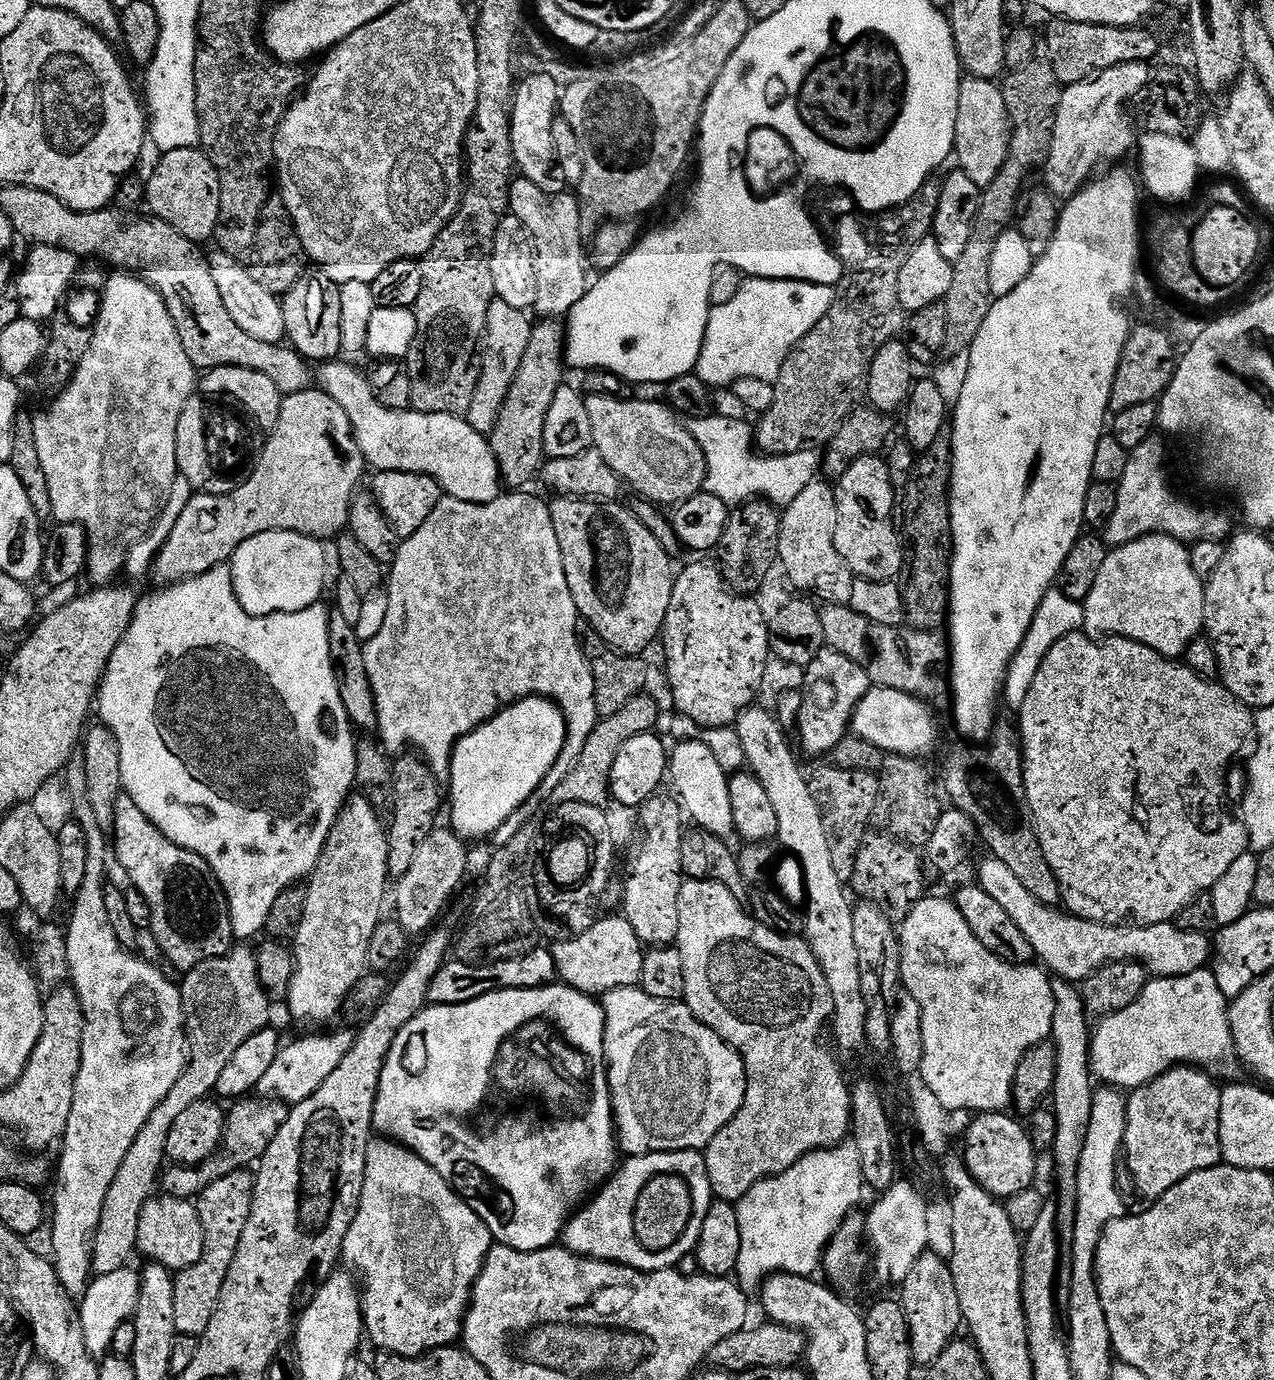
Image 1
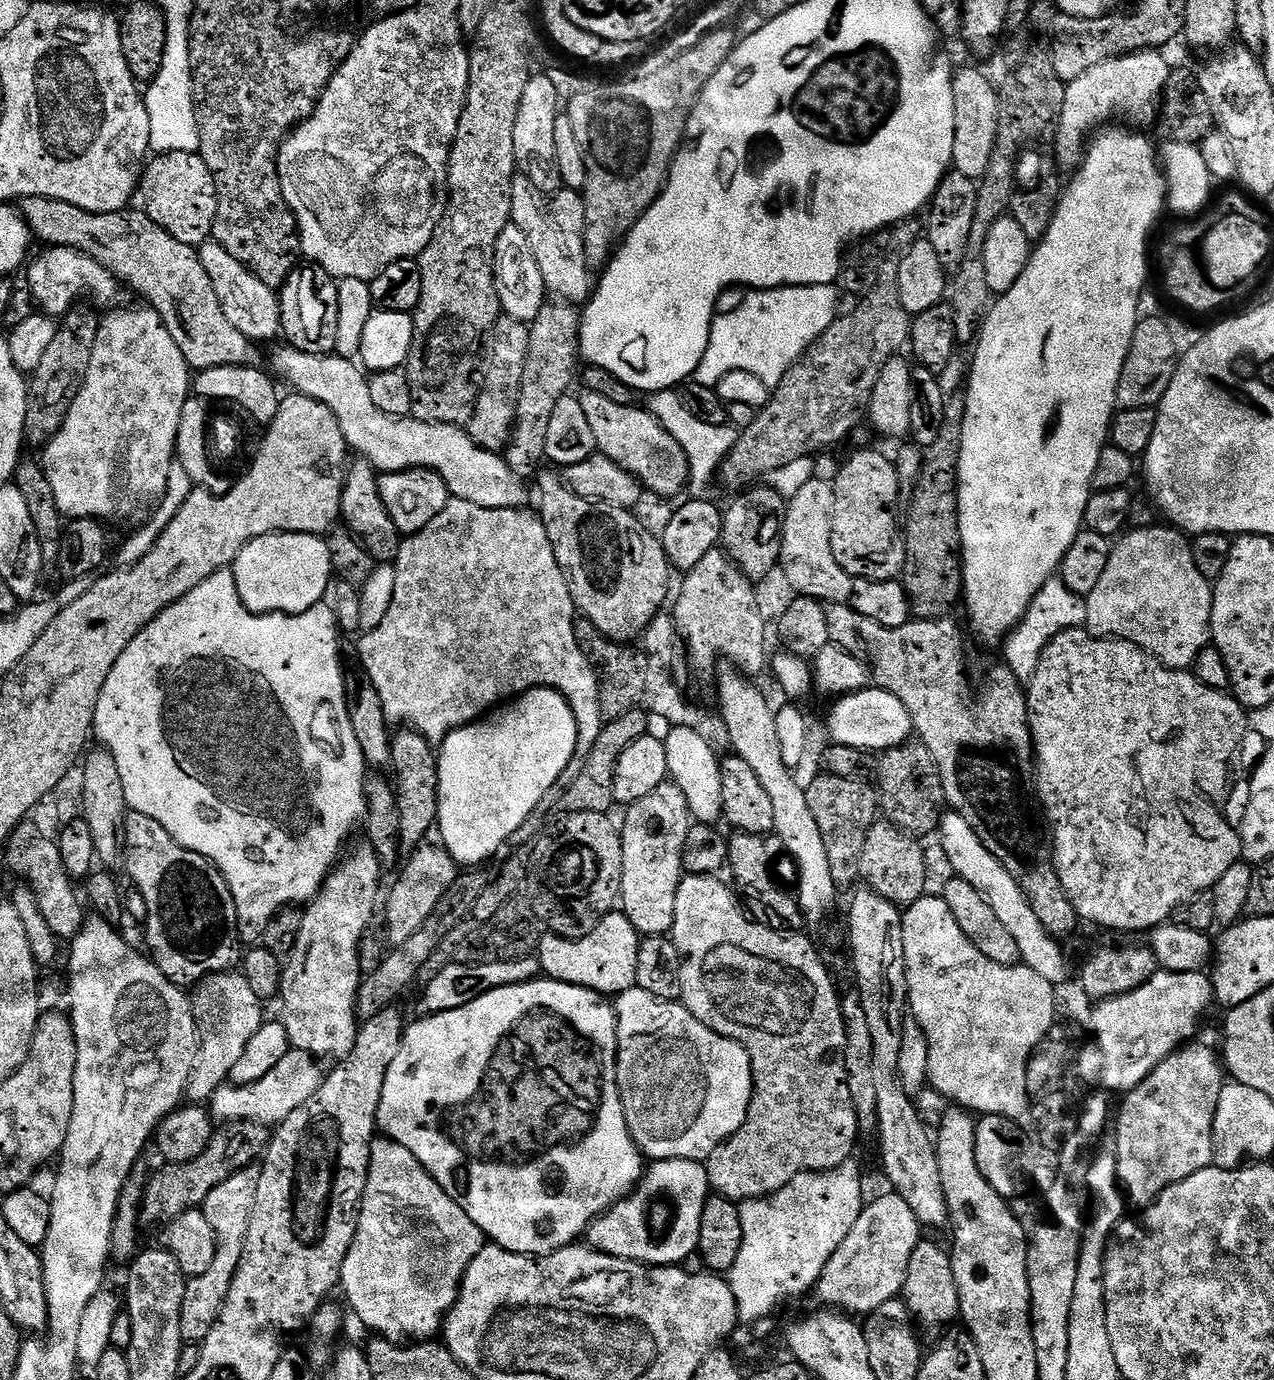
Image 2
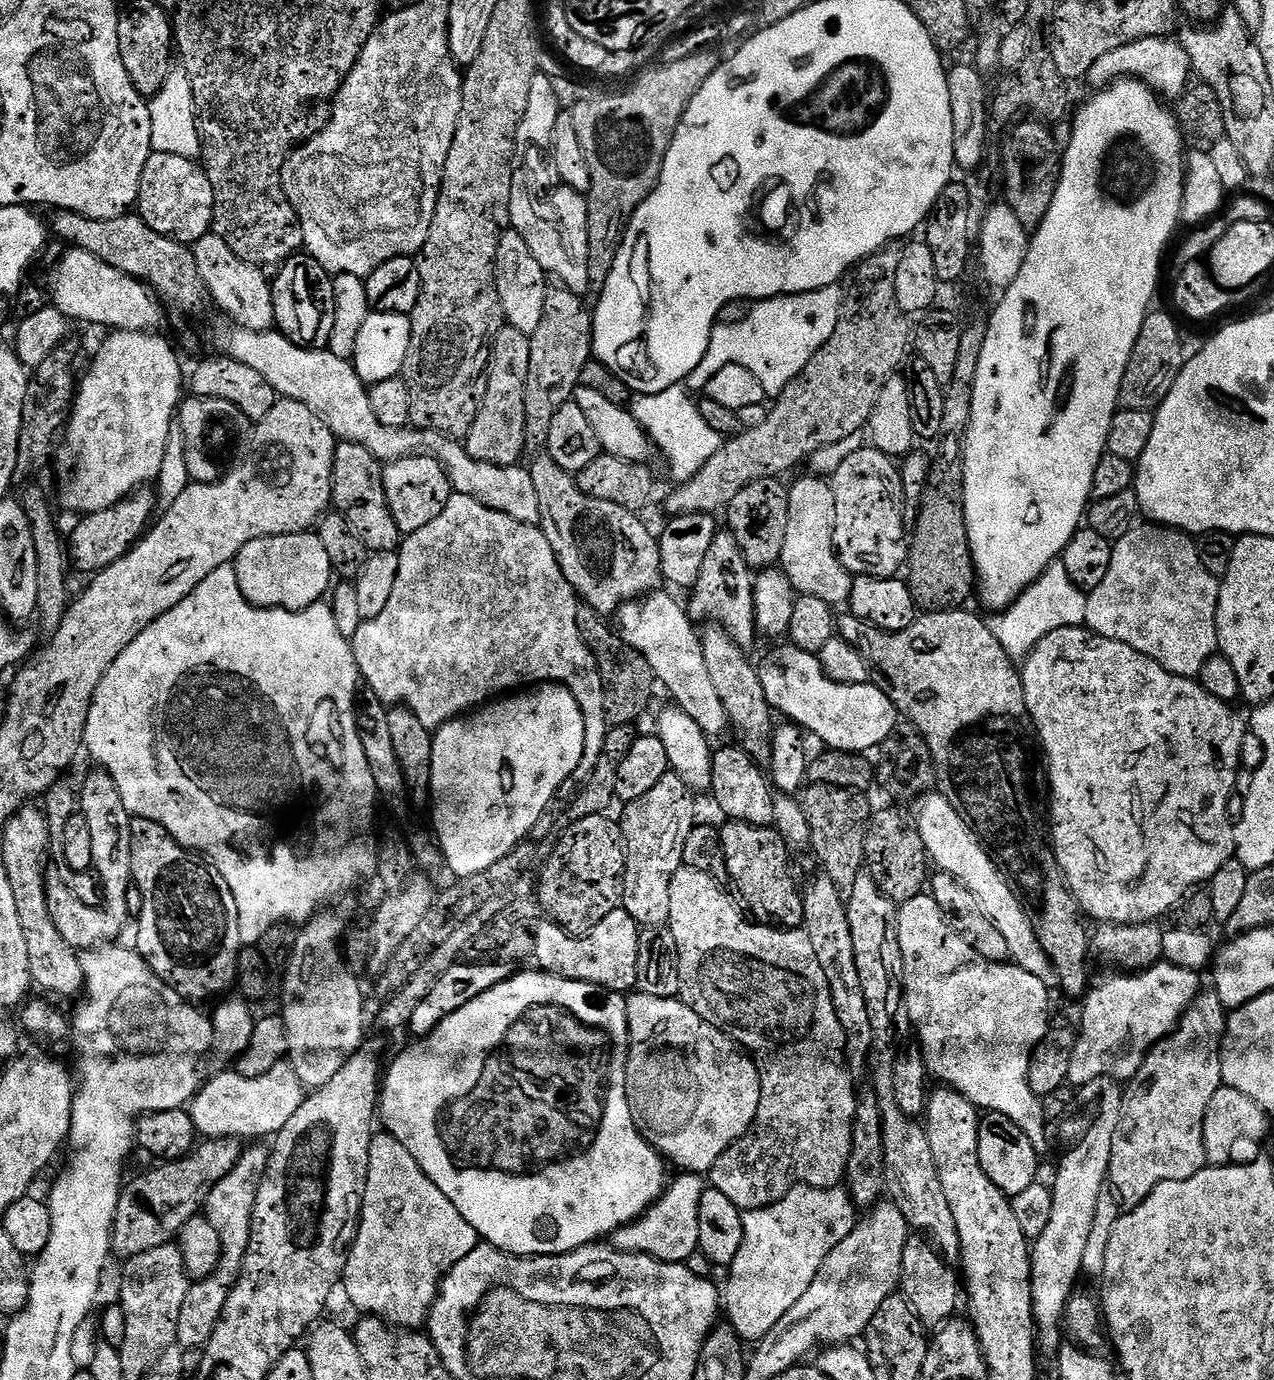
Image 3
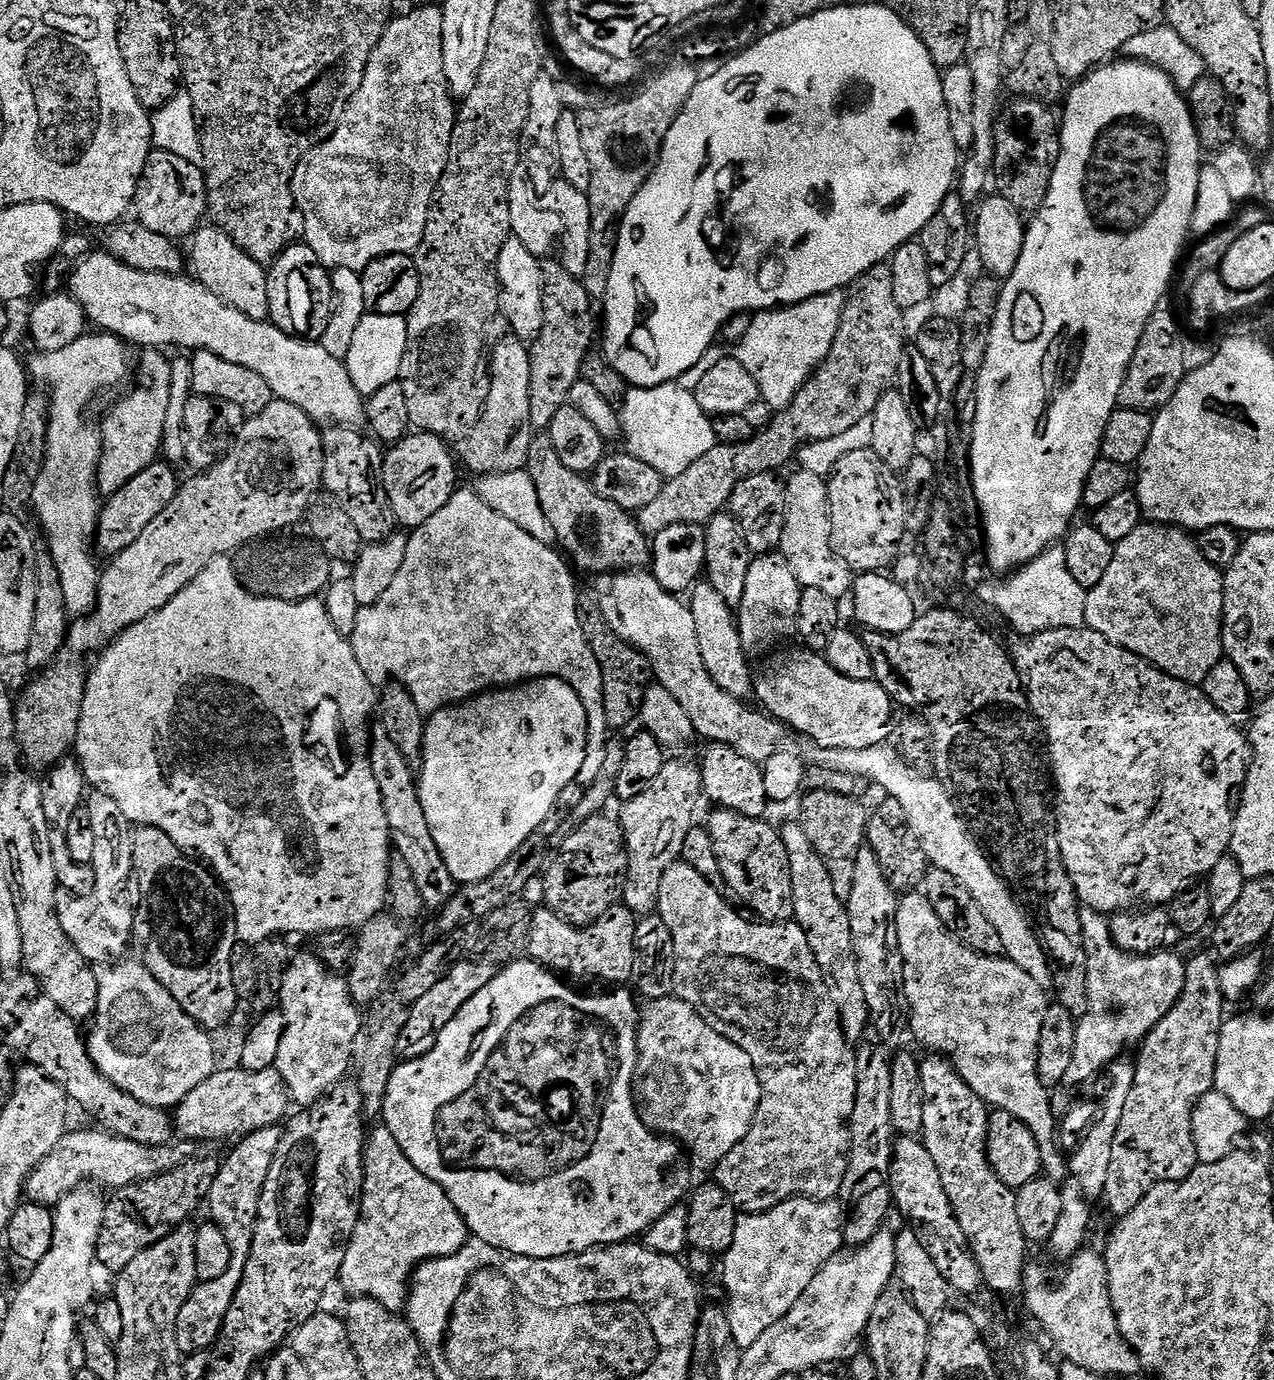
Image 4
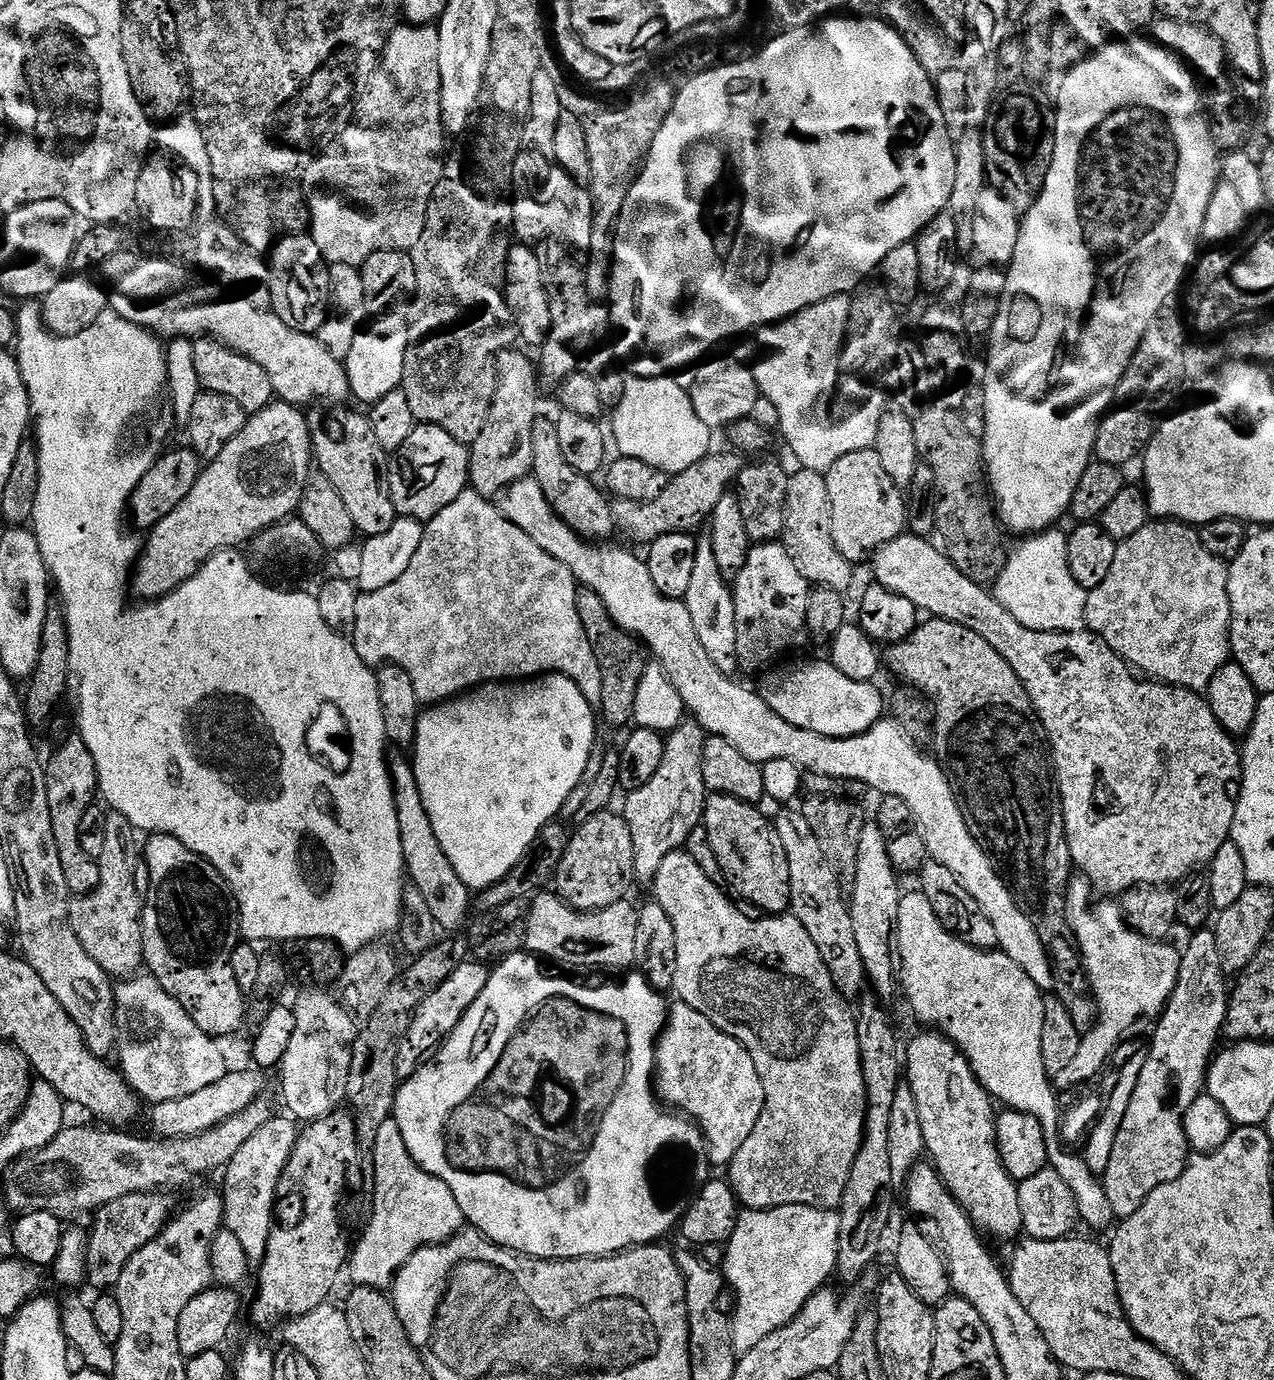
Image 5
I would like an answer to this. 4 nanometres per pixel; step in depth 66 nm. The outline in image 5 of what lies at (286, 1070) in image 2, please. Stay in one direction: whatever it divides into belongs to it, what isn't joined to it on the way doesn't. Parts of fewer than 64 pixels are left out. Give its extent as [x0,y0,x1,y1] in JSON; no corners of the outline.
[152,1070,264,1138]

